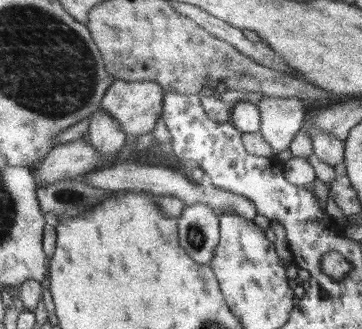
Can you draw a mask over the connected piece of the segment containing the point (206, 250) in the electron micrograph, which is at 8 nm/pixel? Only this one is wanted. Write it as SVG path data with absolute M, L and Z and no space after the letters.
M203 203L184 205L178 221L178 244L195 263L207 265L218 244L218 216Z

